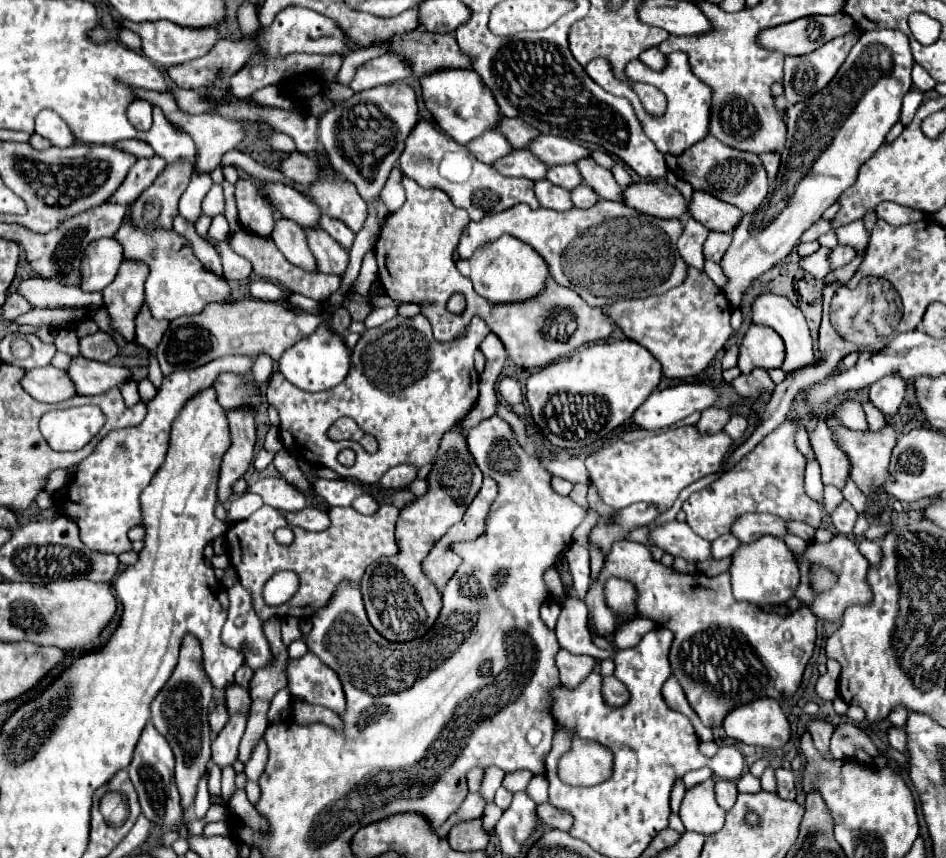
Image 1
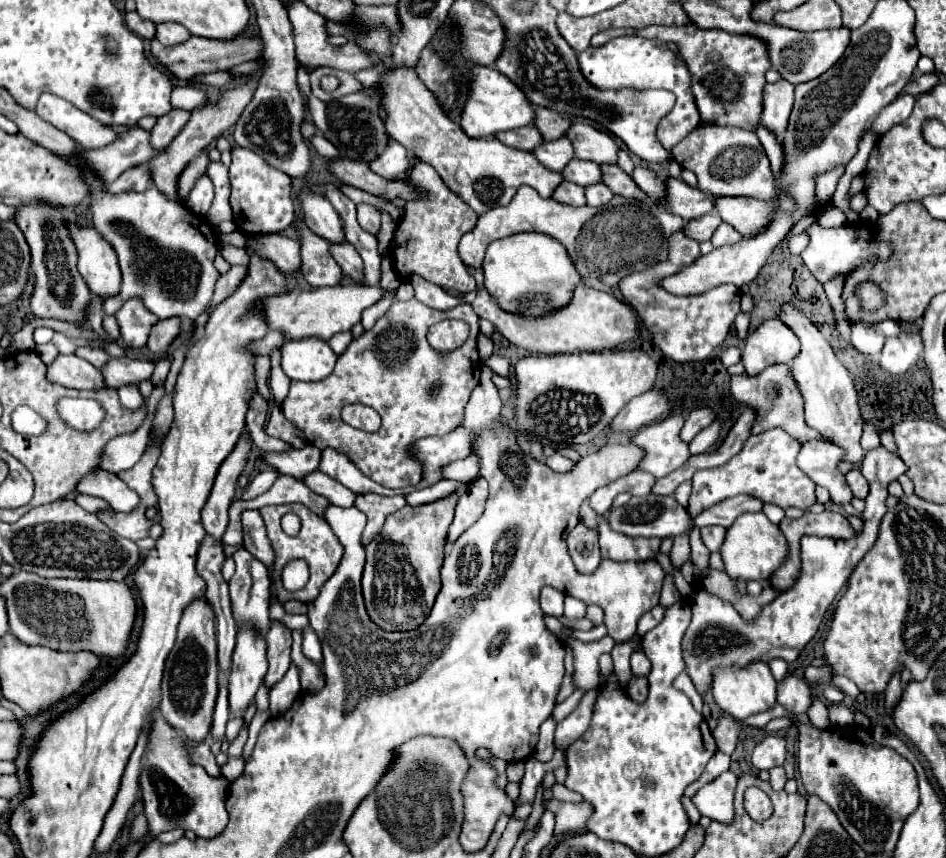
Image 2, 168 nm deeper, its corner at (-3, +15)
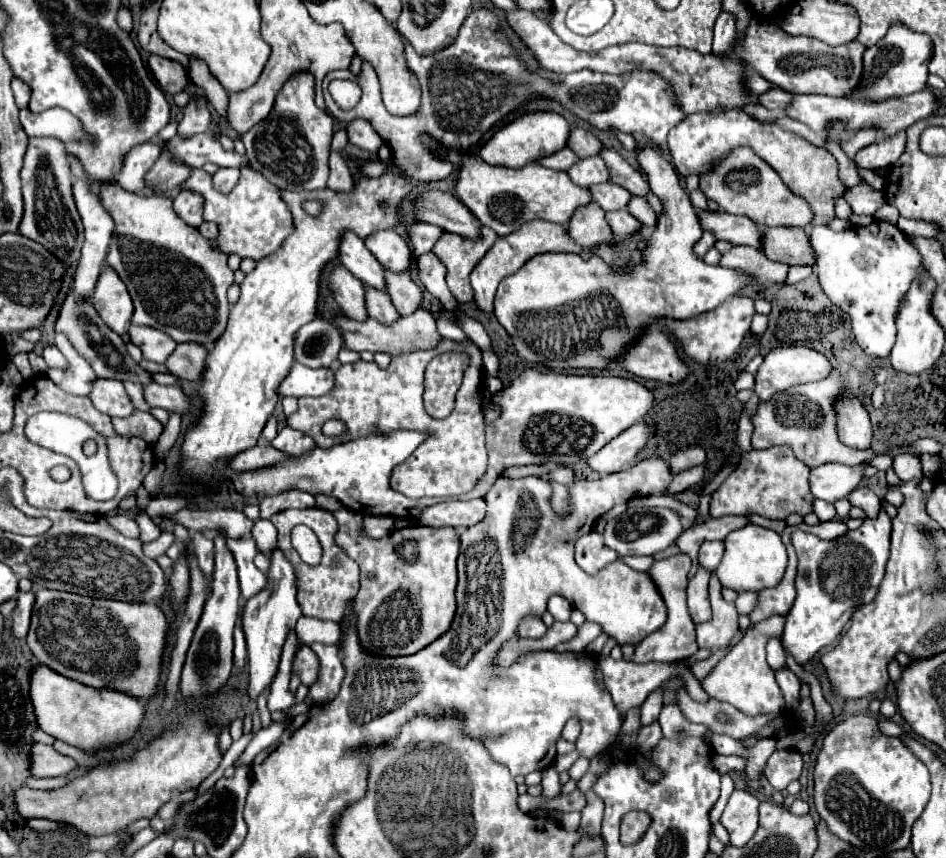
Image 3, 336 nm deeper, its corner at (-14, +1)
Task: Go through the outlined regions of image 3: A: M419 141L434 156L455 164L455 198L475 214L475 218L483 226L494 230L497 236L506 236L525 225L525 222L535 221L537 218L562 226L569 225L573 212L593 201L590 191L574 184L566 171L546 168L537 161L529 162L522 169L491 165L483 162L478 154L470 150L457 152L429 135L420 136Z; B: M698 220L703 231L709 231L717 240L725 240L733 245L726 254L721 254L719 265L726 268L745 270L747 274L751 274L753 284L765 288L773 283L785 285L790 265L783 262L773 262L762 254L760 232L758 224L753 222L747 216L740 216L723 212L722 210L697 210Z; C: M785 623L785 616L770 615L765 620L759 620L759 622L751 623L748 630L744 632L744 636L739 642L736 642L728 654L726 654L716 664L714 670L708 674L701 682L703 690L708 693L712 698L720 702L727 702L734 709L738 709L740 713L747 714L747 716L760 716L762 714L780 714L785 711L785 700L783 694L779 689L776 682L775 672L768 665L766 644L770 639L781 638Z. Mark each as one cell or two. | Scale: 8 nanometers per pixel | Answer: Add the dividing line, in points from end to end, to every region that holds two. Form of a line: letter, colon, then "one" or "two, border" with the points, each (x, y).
A: one
B: two, border (733, 245), (746, 244), (760, 249)
C: one

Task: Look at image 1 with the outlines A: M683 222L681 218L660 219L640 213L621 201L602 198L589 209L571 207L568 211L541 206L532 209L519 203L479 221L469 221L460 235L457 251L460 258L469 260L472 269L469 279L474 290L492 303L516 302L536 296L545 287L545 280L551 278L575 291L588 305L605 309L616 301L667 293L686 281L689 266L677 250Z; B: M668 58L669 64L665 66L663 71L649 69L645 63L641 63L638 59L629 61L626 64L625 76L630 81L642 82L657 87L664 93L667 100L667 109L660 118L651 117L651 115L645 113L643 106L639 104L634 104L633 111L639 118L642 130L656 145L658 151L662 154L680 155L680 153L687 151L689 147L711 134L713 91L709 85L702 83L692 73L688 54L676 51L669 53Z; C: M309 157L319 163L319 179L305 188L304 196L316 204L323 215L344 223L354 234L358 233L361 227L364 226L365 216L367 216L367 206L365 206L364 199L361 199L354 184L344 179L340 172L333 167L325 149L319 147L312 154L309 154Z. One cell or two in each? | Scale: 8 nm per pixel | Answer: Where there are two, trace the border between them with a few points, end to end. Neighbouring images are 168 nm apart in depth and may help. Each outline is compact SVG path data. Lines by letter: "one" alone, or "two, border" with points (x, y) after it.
A: two, border (469, 259), (484, 242), (505, 233), (512, 234), (525, 242), (546, 263), (549, 277)
B: one
C: one

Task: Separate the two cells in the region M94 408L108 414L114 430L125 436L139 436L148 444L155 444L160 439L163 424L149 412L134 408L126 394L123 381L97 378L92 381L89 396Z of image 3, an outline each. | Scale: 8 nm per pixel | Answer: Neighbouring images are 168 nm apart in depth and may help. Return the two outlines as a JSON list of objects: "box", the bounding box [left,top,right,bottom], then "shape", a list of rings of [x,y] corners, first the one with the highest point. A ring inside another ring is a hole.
[{"box":[89,378,135,418],"shape":[[[97,378],[92,381],[89,396],[94,408],[110,417],[125,418],[135,413],[123,381]]]},{"box":[111,409,163,444],"shape":[[[135,409],[135,413],[129,417],[111,417],[114,430],[125,436],[139,436],[148,444],[155,444],[160,439],[163,431],[163,424],[149,412]]]}]

